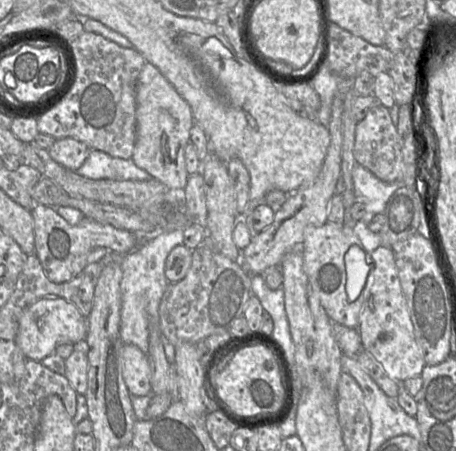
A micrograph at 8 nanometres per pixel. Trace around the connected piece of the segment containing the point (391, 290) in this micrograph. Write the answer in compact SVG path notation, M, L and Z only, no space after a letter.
M379 246L371 253L368 252L367 262L370 265L370 273L366 284L366 301L357 327L362 349L367 351L387 375L397 382L419 376L426 363L414 335L394 252L391 247Z

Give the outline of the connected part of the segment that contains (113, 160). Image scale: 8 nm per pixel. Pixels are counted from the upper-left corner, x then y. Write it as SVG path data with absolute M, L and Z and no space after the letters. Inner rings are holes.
M90 150L85 162L75 172L92 180L145 181L152 178L148 172L137 167L132 158L113 157L99 150Z

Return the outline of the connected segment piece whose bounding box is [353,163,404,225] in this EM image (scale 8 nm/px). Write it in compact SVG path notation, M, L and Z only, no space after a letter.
M356 163L353 170L355 196L366 198L365 214L361 220L368 225L378 213L384 213L392 194L401 187L403 181L385 182L376 177L371 171Z

